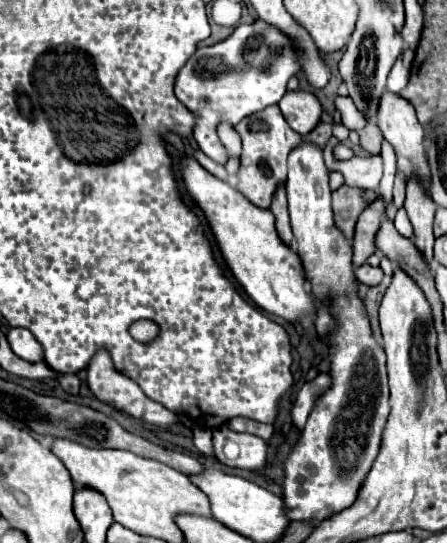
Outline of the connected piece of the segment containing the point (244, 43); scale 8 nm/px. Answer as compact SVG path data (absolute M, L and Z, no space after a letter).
M263 19L235 27L227 39L211 47L199 47L175 79L177 99L197 115L193 137L199 149L213 161L225 165L229 155L217 135L217 123L229 121L237 125L243 117L277 103L287 91L287 81L297 73L299 59L293 39Z

